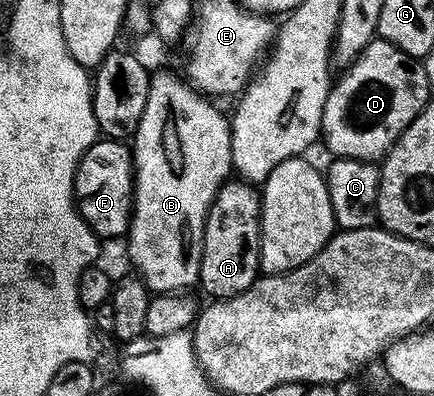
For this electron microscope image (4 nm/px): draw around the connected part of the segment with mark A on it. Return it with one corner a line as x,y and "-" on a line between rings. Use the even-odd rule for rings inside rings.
232,180
221,186
216,199
208,209
204,225
202,264
200,265
199,289
204,289
209,299
233,298
256,283
260,269
260,199
257,187
236,180
232,192

